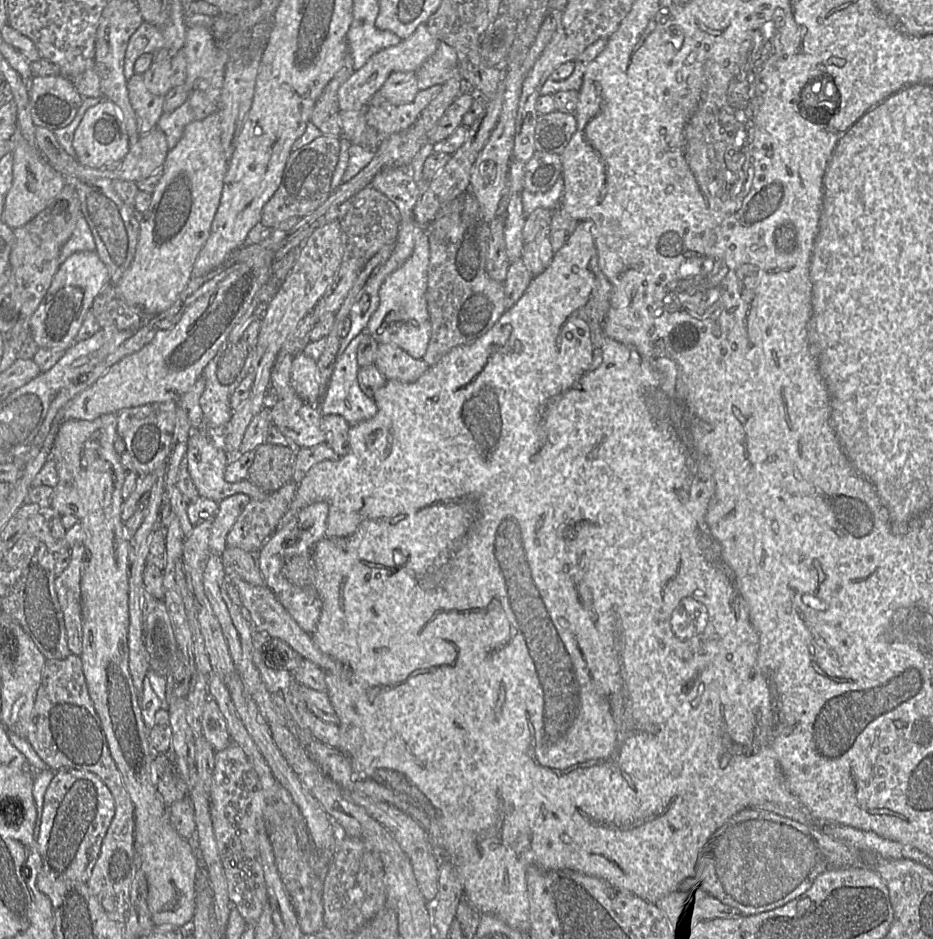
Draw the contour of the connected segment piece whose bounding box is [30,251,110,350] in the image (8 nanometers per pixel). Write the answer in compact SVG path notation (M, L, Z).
M81 251L70 255L54 275L51 285L30 319L30 336L39 347L67 350L90 311L99 292L110 283L110 271L96 251Z

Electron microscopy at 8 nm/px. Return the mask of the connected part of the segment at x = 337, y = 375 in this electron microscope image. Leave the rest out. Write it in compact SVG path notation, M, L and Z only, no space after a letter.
M364 333L357 335L337 358L331 380L318 408L323 416L337 414L352 426L372 419L378 411L375 401L360 388L357 349Z

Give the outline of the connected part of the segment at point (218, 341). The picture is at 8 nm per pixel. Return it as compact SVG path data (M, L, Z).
M279 228L270 230L268 235L259 243L261 250L253 254L243 263L236 265L236 269L221 280L214 289L210 290L184 312L176 325L159 331L151 342L139 351L125 356L113 364L89 388L72 398L62 410L62 421L66 420L94 420L108 413L119 413L121 410L153 402L178 400L186 393L202 375L204 368L213 359L219 348L228 342L228 336L234 326L249 308L255 294L269 280L276 252L282 247L286 231Z

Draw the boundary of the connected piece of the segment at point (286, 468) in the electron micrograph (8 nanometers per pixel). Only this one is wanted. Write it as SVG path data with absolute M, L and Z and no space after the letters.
M265 442L255 450L248 479L265 492L274 492L293 481L296 457L296 448Z

